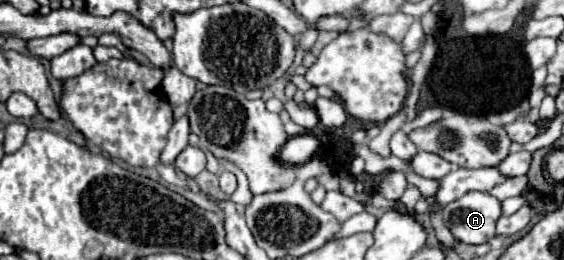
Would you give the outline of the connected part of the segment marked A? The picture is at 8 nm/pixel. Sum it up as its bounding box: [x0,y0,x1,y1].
[444,192,502,244]

